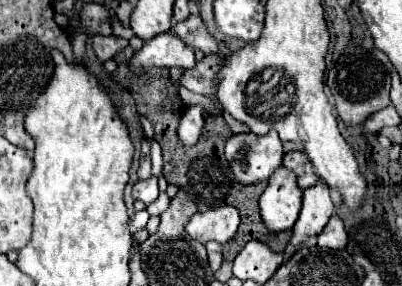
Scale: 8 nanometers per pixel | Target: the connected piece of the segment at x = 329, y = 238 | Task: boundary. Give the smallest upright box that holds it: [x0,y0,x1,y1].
[318,215,348,249]

